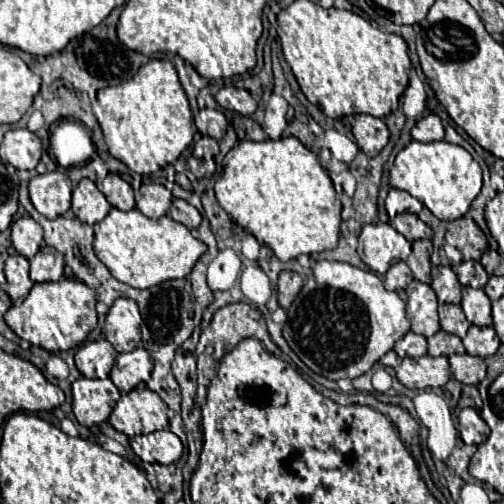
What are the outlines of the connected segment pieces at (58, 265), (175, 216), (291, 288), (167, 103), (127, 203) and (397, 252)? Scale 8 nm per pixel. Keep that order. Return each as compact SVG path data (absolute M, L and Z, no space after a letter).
M45 245L39 249L39 253L31 259L31 281L41 283L41 281L59 281L63 277L63 255Z
M173 199L173 205L169 209L169 217L173 221L183 223L187 229L197 229L201 223L201 213L183 199Z
M283 271L279 275L279 285L277 285L277 299L279 299L279 307L281 309L289 309L289 305L293 303L293 299L297 297L297 293L301 291L303 285L303 277L299 273L293 271Z
M163 59L141 65L139 71L121 85L99 89L97 103L93 103L92 108L109 153L139 175L155 173L175 163L193 141L193 115L185 91L175 67Z
M111 173L103 179L103 187L101 187L103 195L107 197L107 201L121 211L131 211L135 209L135 199L133 199L133 189L129 183L125 183L119 175Z
M389 223L363 225L359 235L359 255L371 271L383 275L393 263L405 261L409 253L411 243Z

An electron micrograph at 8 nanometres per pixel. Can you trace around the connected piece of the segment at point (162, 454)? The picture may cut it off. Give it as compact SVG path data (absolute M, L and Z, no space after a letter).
M167 429L132 437L129 442L132 450L142 462L169 465L179 461L183 453L181 439Z

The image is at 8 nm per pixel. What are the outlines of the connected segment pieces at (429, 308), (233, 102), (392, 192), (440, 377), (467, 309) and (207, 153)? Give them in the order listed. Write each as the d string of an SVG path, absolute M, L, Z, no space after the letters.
M411 281L407 287L407 317L411 321L411 331L423 337L431 337L439 331L437 317L437 297L427 283Z
M223 87L215 95L215 101L219 103L219 107L229 109L229 111L237 111L241 115L253 115L257 109L257 103L249 95L249 91L237 89L237 87Z
M389 189L385 207L387 207L389 217L395 217L399 213L419 213L423 209L423 205L415 197L411 197L407 191L399 191L399 189Z
M405 357L395 371L397 379L409 389L443 387L451 379L447 357Z
M463 287L463 299L461 299L461 309L471 325L487 327L493 325L491 321L491 301L485 295L483 289L473 289L473 287Z
M203 136L192 148L192 155L204 161L214 159L219 152L218 142L209 136Z

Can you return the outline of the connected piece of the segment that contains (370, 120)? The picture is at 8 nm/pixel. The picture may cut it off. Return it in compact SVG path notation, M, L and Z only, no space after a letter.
M357 115L353 125L355 143L367 157L377 157L379 151L389 141L389 129L383 123L383 119L371 117L371 115Z

